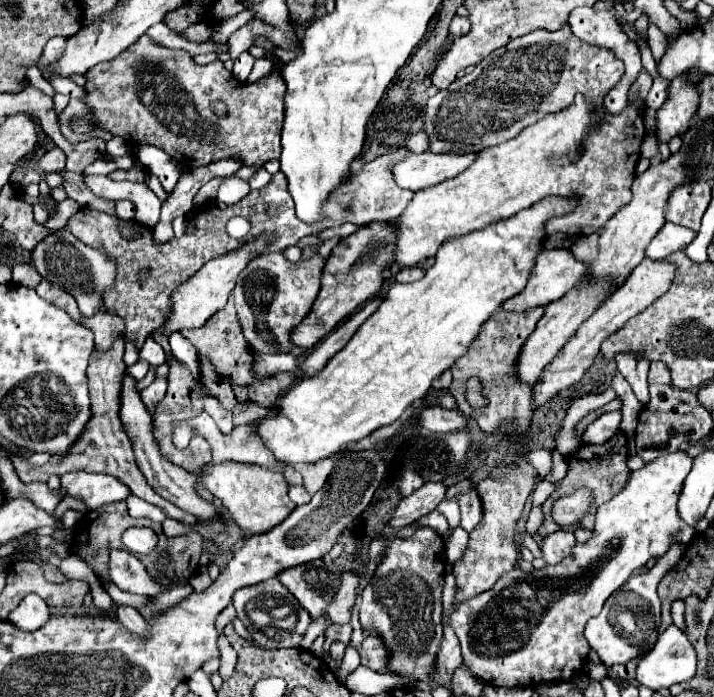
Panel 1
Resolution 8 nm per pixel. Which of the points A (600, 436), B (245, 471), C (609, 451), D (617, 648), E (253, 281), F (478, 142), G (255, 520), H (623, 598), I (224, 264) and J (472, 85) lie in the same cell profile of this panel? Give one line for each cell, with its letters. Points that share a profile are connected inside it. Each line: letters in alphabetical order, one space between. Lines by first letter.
A
B G
C
D H
E
F J
I

